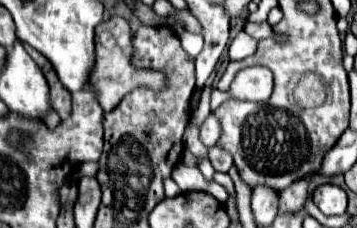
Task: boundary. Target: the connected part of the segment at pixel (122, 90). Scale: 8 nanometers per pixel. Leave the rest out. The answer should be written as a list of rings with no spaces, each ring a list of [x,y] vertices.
[[[110,17],[108,21],[100,23],[94,35],[94,43],[96,43],[96,59],[94,59],[94,67],[90,73],[90,85],[96,89],[96,97],[100,101],[100,107],[104,111],[112,111],[122,97],[132,91],[134,87],[146,85],[152,91],[158,91],[164,87],[164,75],[160,71],[152,71],[152,69],[136,69],[134,65],[130,65],[130,55],[132,55],[132,31],[128,21],[124,21],[122,17]]]

